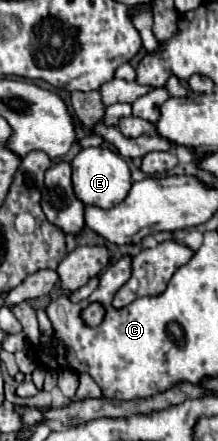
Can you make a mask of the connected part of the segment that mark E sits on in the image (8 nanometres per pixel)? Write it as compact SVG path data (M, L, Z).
M108 146L82 148L78 152L78 156L72 160L72 182L74 182L76 196L86 206L100 206L104 210L120 204L132 186L130 168L128 168L126 160Z

